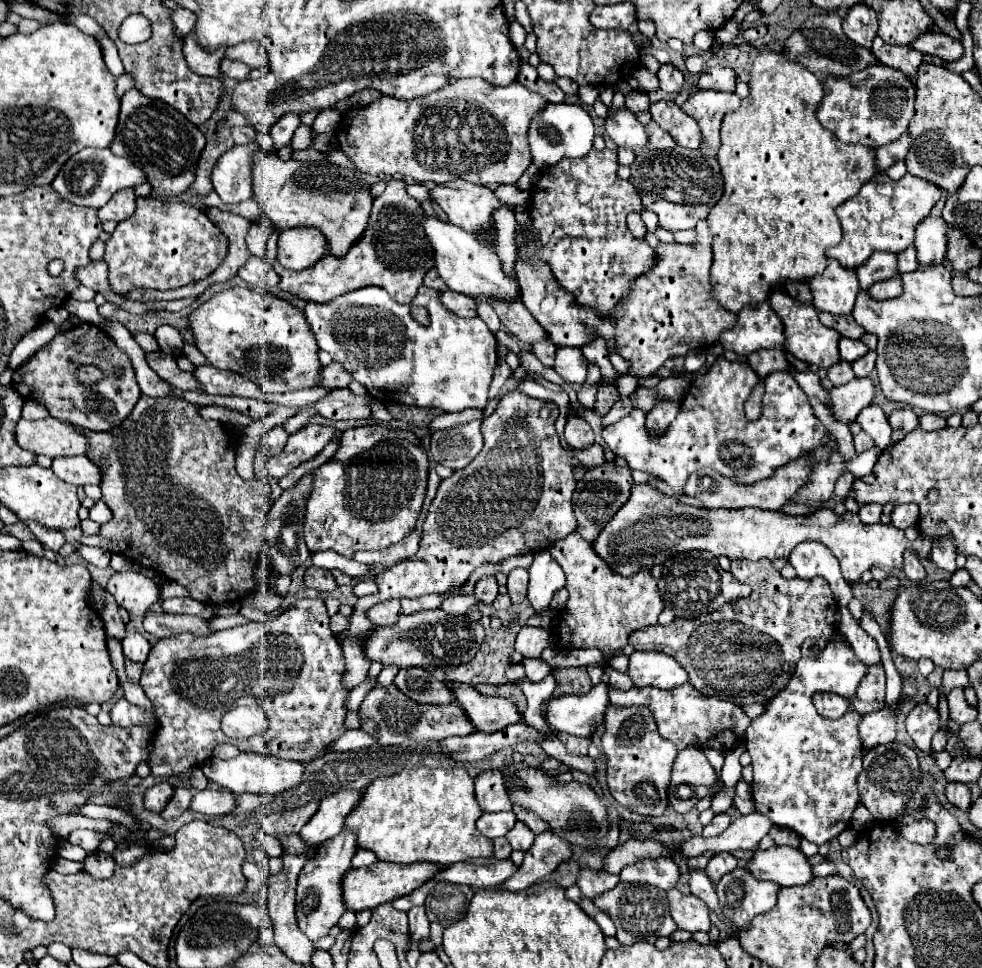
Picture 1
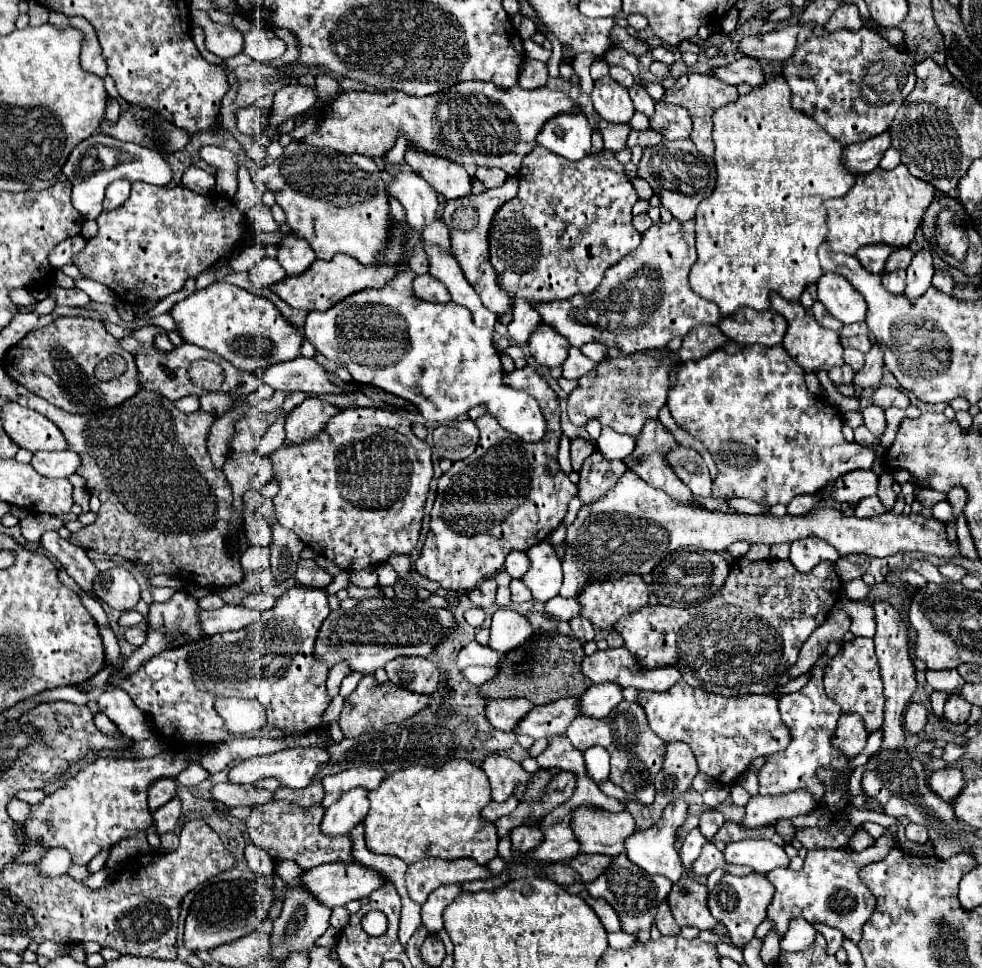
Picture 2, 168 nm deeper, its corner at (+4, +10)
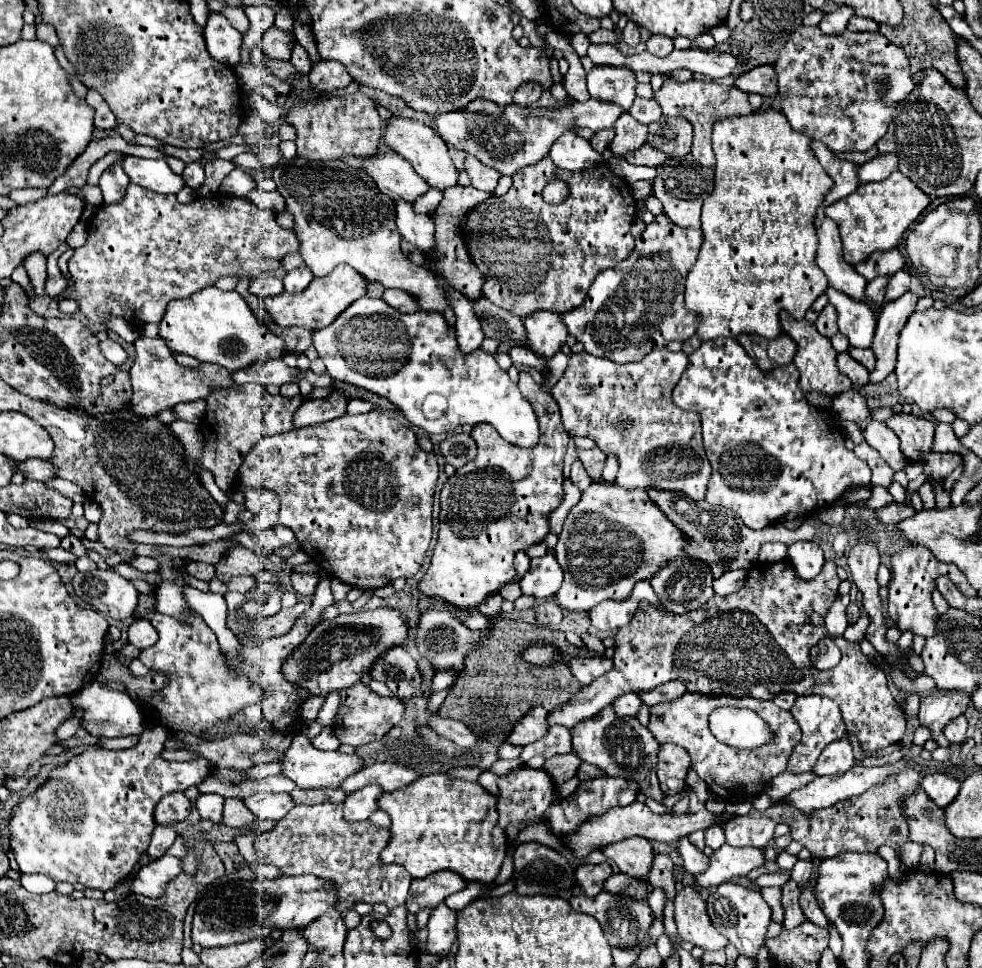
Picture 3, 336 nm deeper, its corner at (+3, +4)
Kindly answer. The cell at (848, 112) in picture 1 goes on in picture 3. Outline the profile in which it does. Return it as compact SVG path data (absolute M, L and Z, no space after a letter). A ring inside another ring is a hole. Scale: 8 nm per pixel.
M801 26L781 48L775 62L779 76L779 96L781 112L787 116L789 124L813 140L821 140L833 152L865 152L879 138L885 136L891 122L891 114L899 102L915 88L909 72L909 58L905 50L889 42L879 32L841 32L835 36L821 34L817 26Z

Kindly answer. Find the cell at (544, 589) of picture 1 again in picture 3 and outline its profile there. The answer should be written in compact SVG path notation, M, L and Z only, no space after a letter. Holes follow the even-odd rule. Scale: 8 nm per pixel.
M545 554L543 558L531 558L531 568L519 580L519 586L523 594L531 594L535 598L549 598L561 588L561 582L561 566L557 564L553 554Z

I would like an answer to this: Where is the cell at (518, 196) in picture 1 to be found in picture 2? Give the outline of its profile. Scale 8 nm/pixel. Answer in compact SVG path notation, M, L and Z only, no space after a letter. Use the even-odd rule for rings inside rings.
M478 168L476 170L476 178L486 186L486 188L498 188L506 182L506 174L504 170L498 170L498 168Z

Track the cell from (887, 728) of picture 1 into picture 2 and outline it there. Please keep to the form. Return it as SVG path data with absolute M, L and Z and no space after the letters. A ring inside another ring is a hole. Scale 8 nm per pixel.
M842 714L838 728L836 728L836 734L834 734L836 746L848 758L854 758L864 750L866 740L868 740L868 730L866 730L860 714Z

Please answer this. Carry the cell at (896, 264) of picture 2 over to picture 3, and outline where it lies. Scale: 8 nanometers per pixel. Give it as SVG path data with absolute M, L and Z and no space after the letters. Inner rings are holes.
M881 276L881 278L875 278L875 280L869 280L867 286L865 286L865 296L877 306L881 308L883 302L885 302L885 286L887 286L887 276Z

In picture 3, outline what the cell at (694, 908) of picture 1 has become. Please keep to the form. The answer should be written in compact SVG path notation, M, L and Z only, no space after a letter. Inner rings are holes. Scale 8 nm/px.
M683 888L675 896L675 922L679 928L681 940L691 942L703 950L723 950L729 940L721 936L705 910L705 902L701 900L695 888Z

